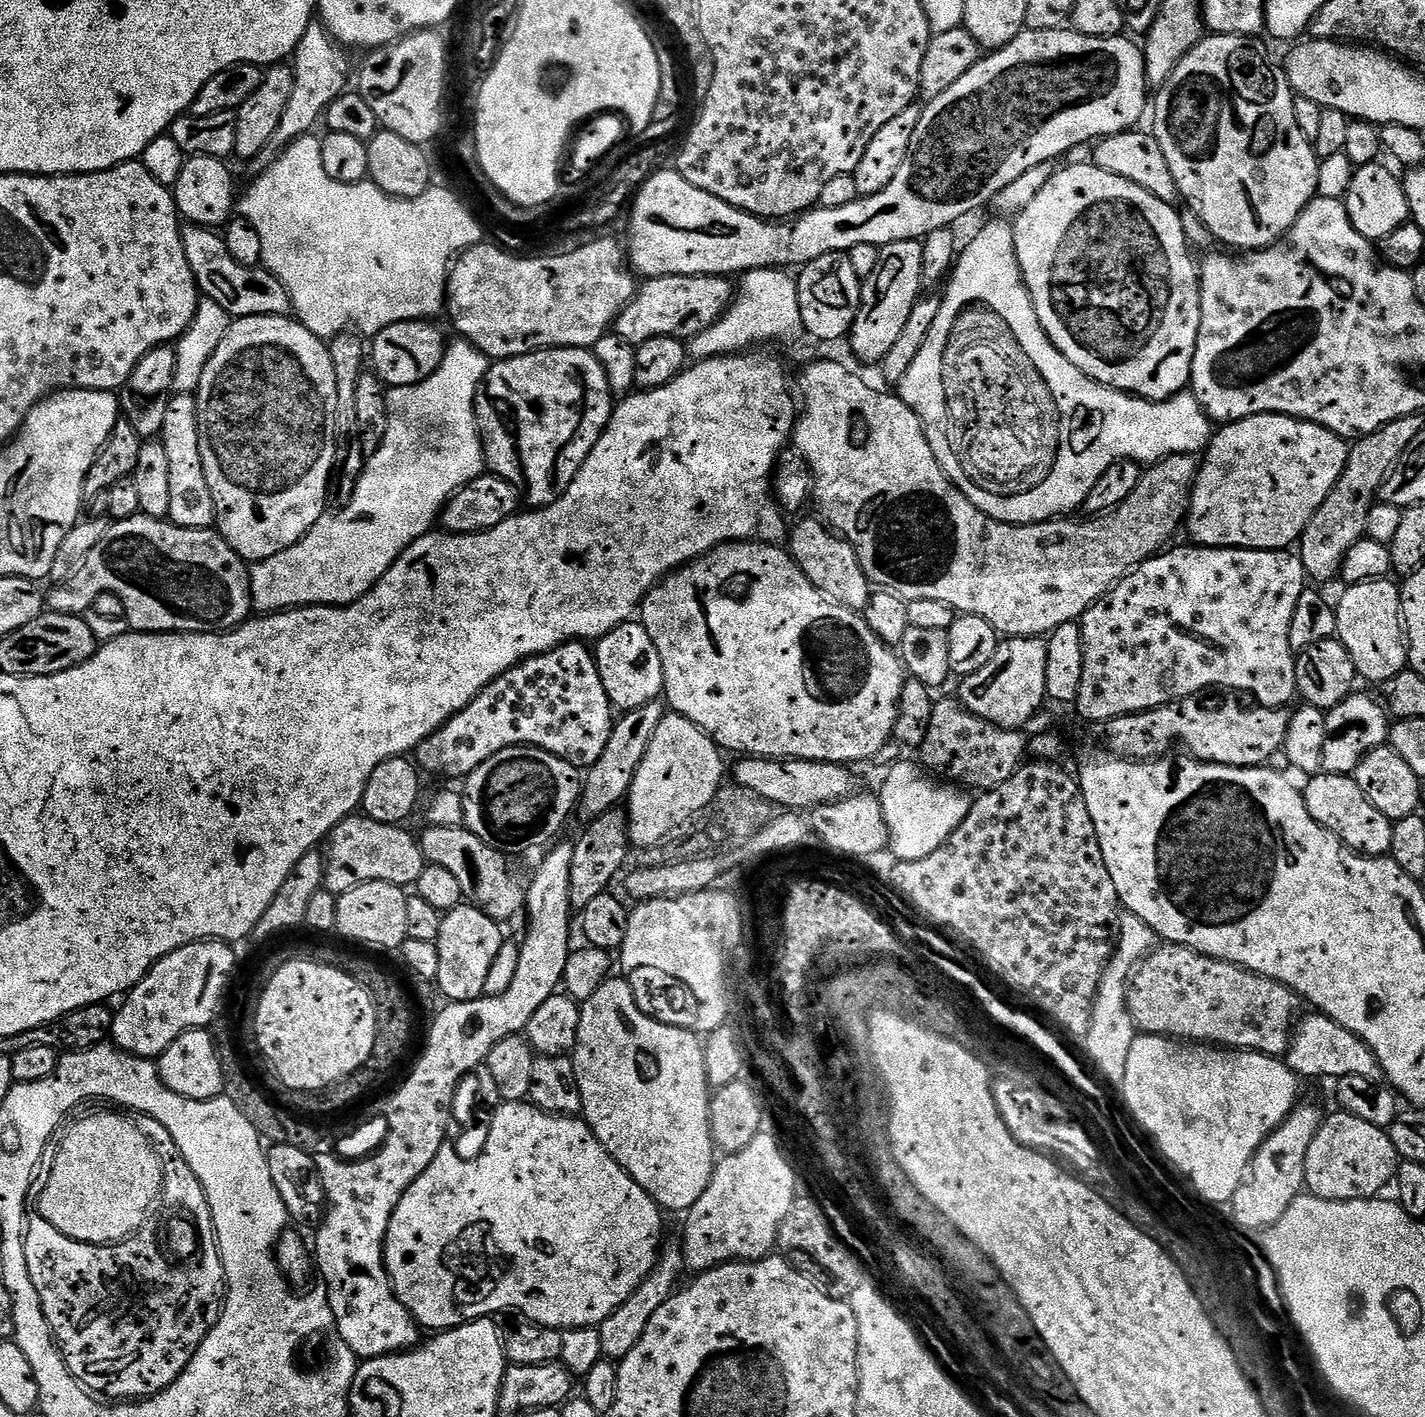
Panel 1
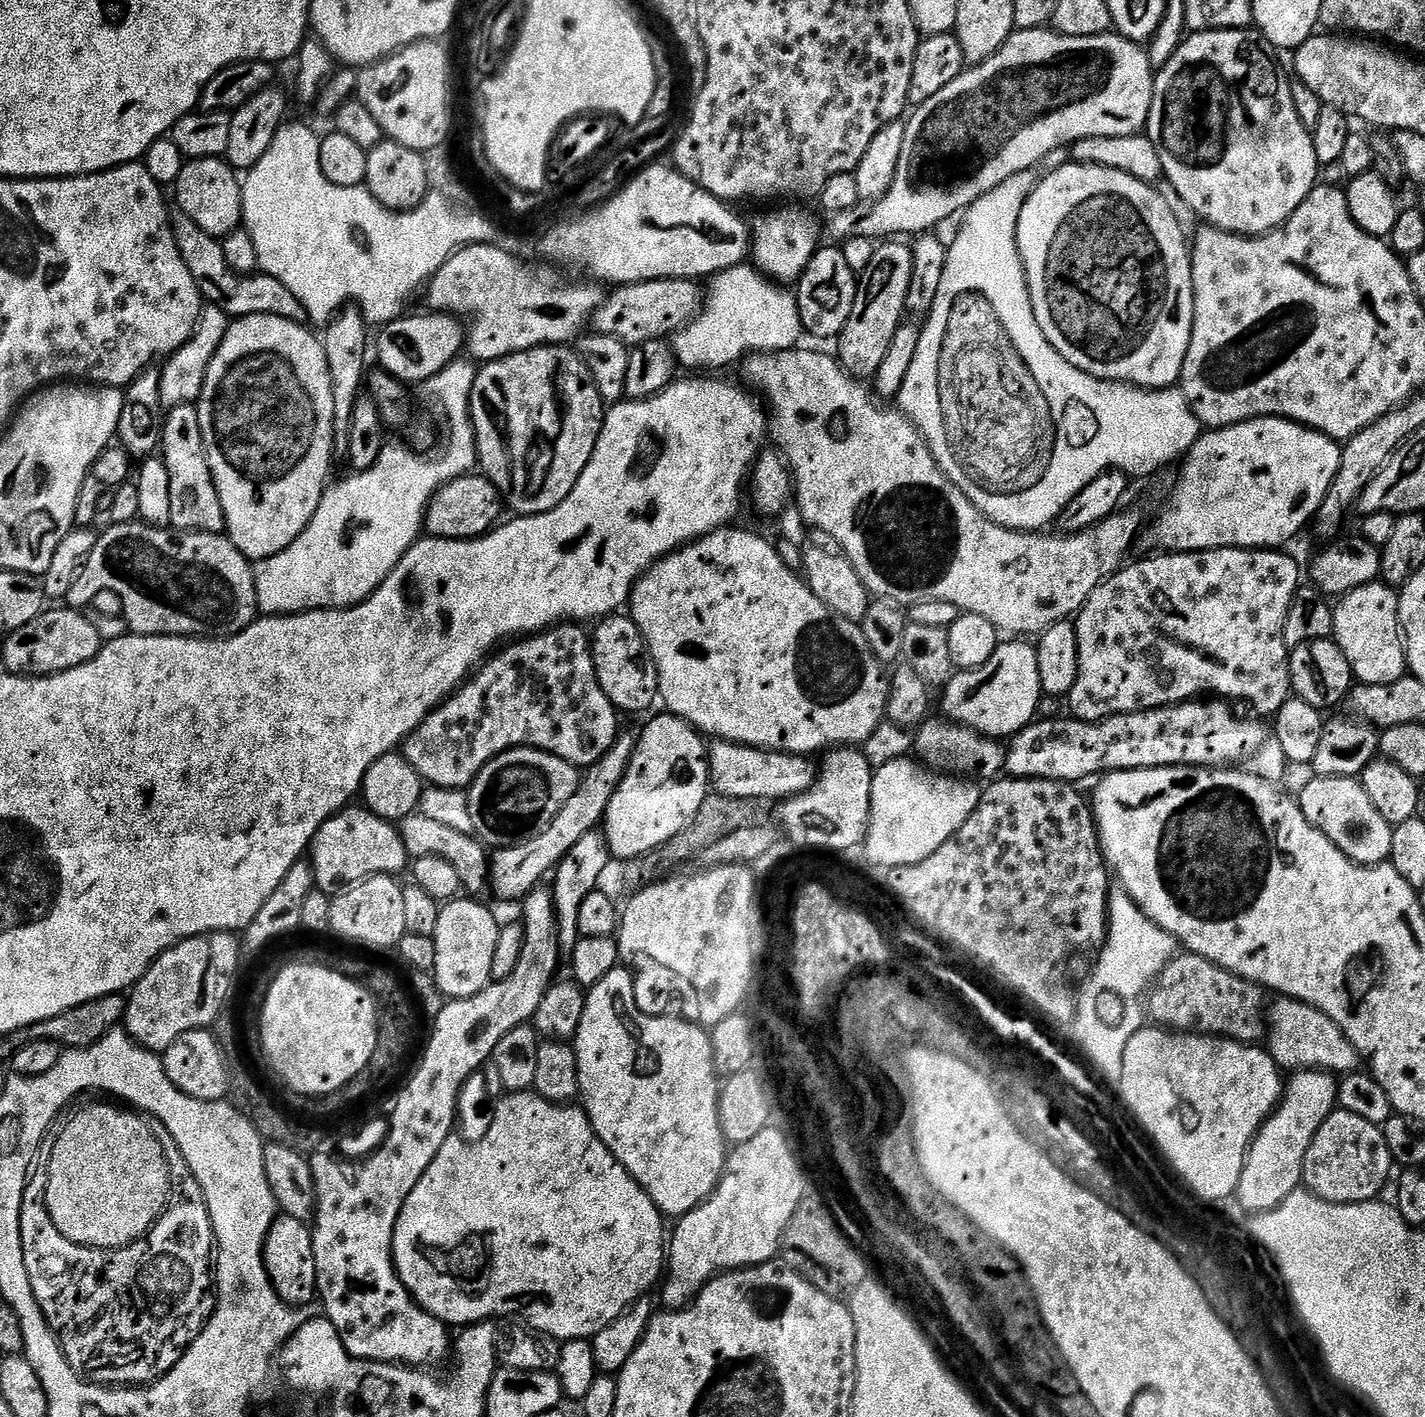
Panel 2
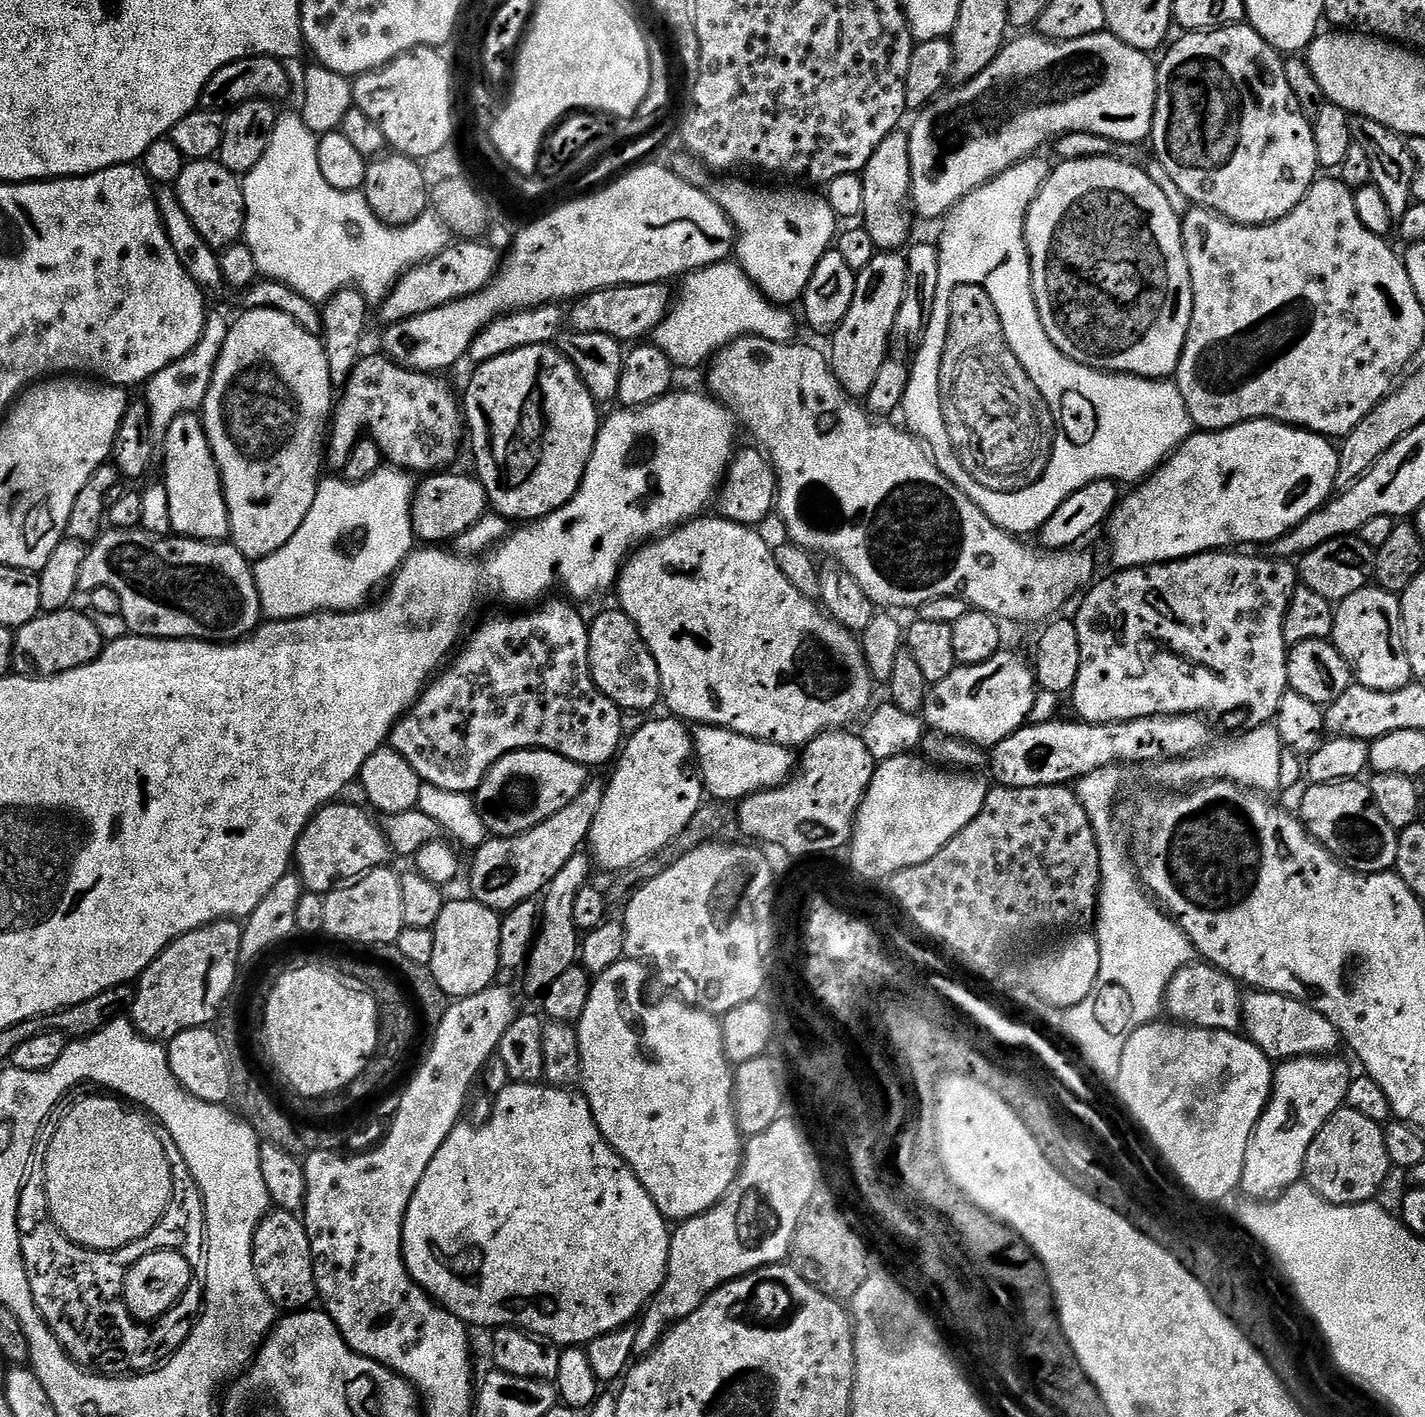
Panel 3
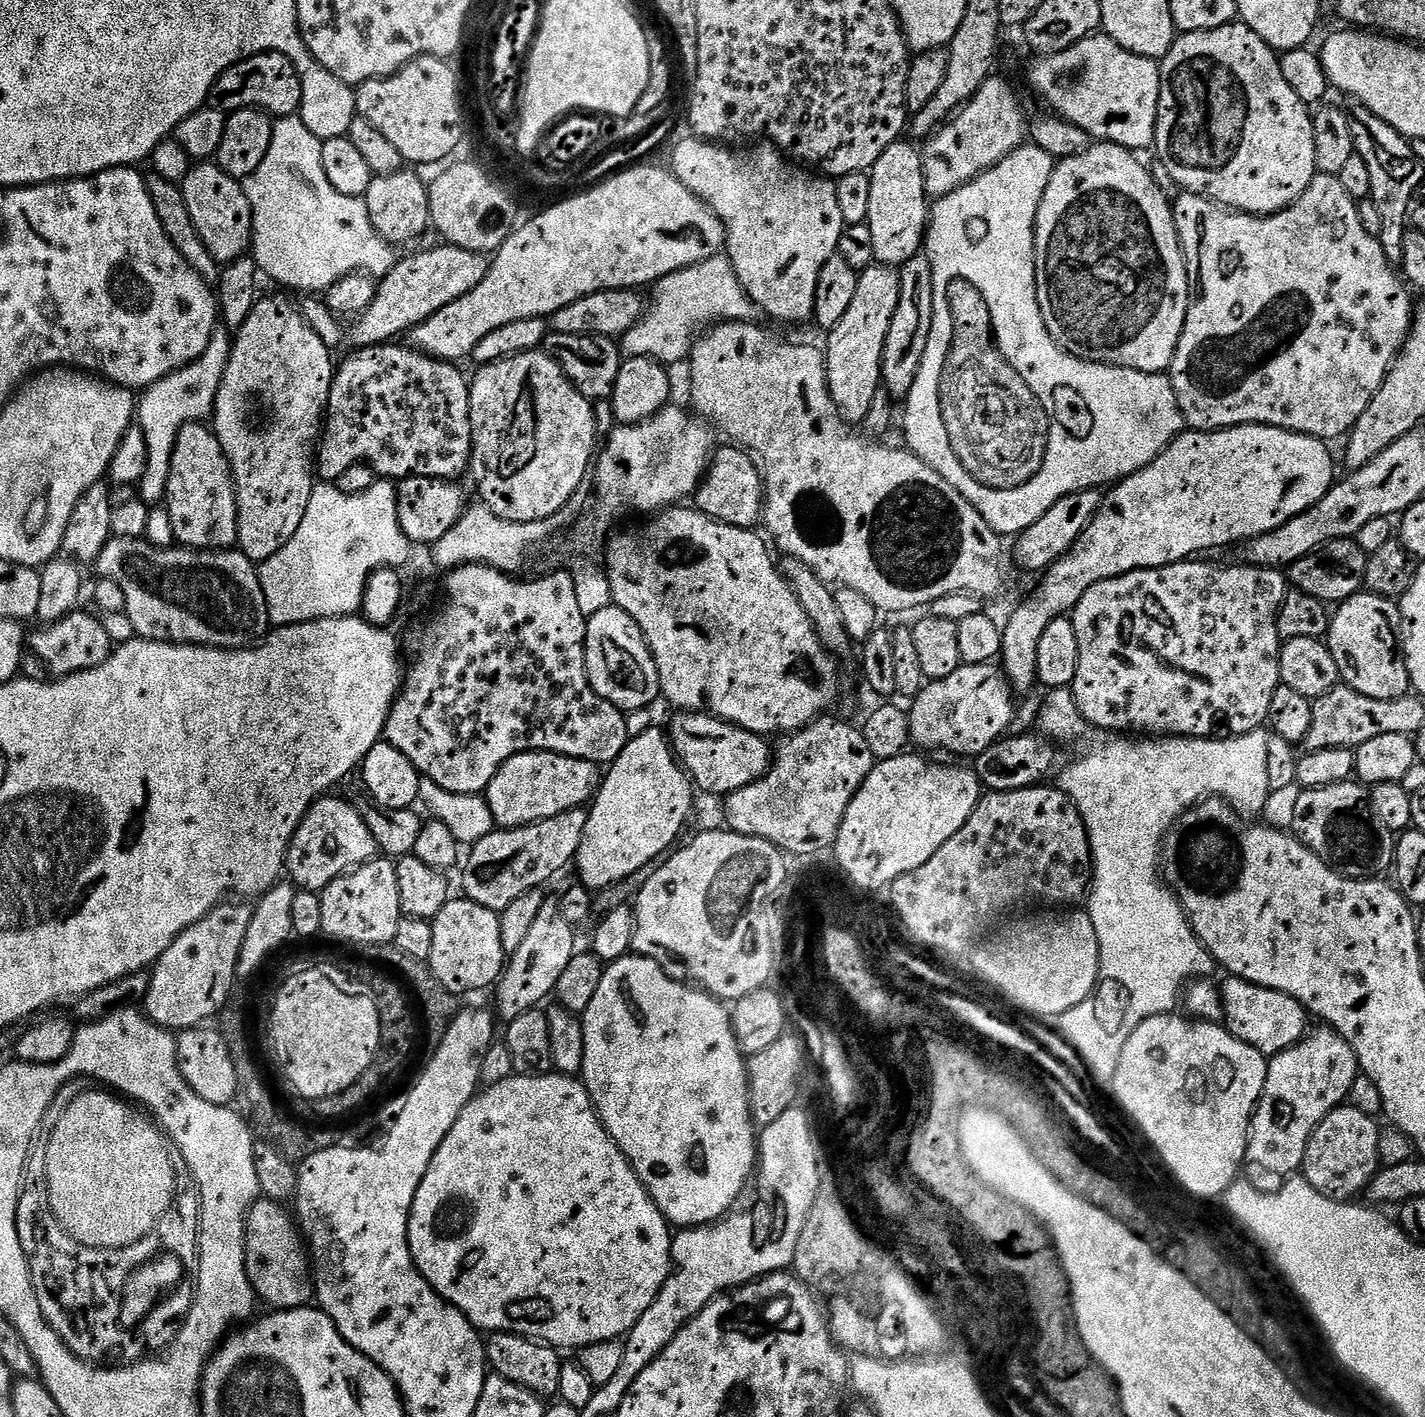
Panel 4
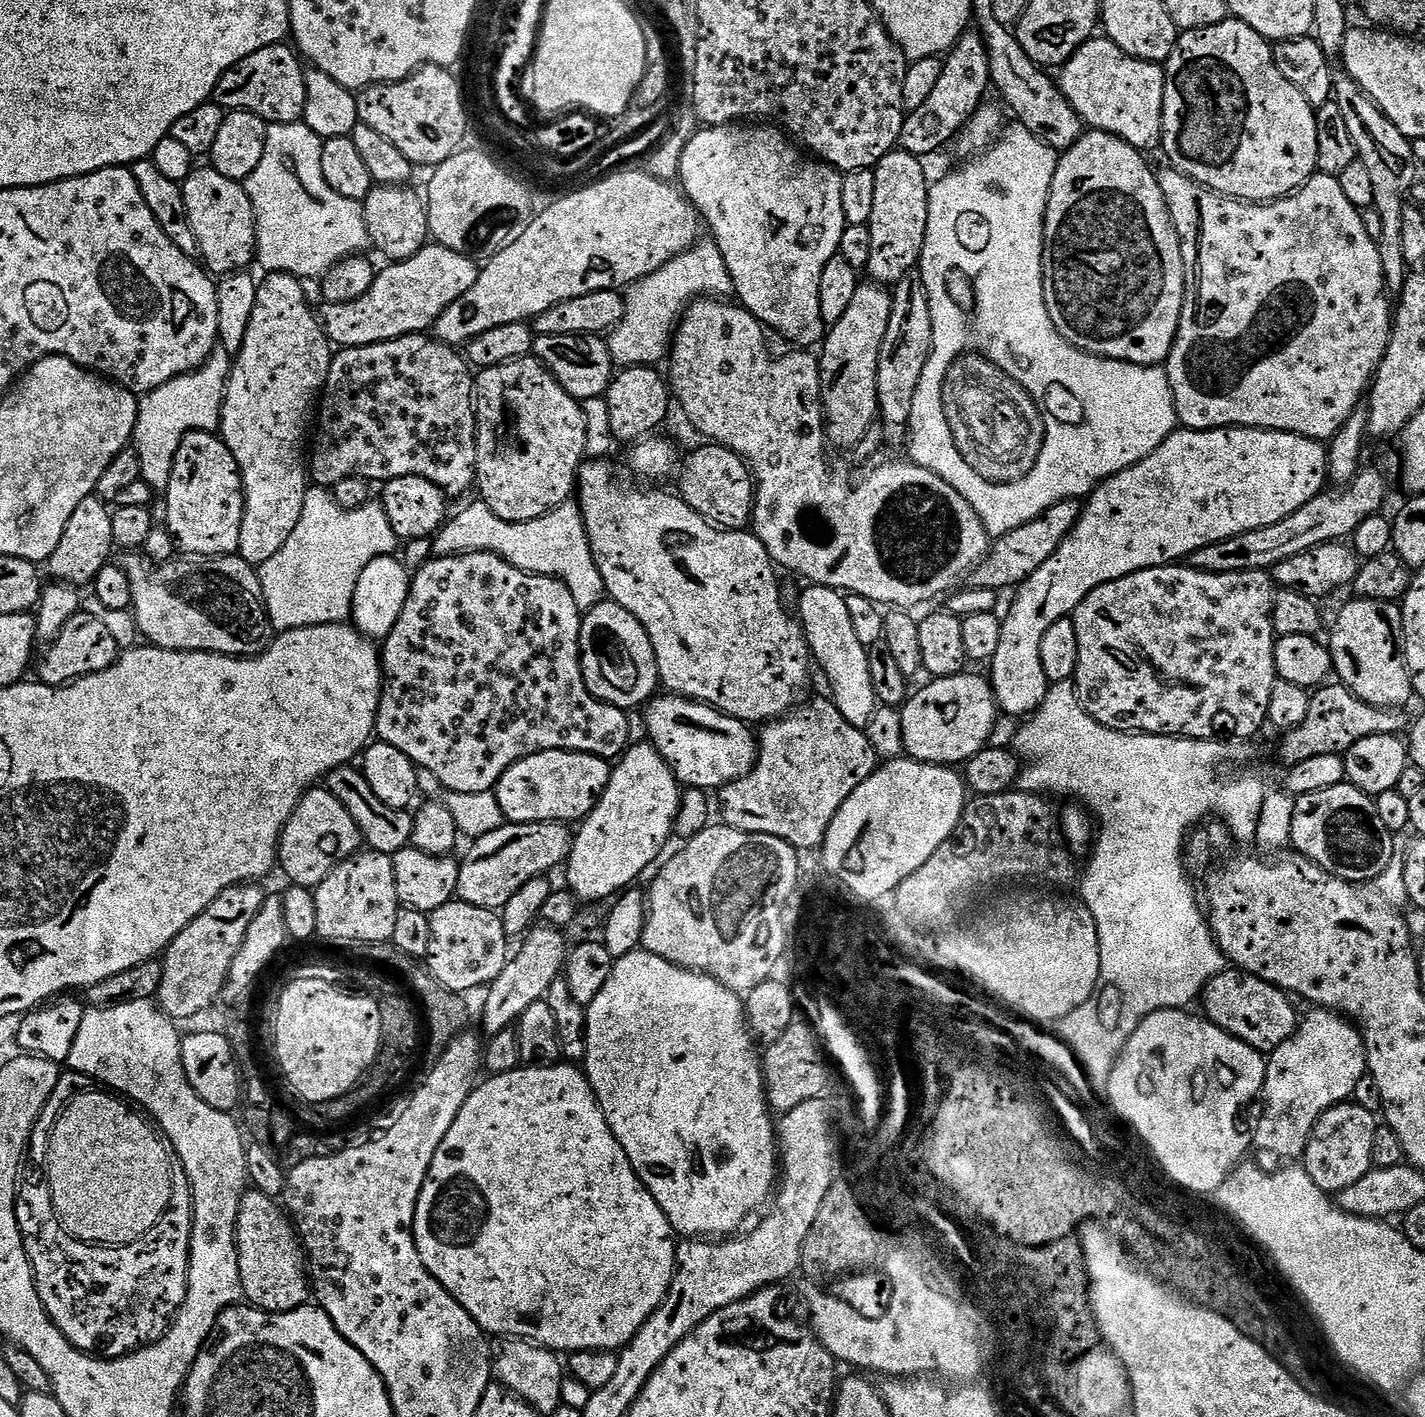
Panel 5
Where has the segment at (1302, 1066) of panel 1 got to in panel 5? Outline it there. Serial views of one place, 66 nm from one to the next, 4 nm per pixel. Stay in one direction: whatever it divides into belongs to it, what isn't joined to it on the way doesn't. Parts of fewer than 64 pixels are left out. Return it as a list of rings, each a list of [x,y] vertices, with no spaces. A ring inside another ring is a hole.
[[[1235,966],[1218,973],[1209,984],[1203,985],[1203,1000],[1206,1019],[1234,1038],[1246,1042],[1246,1046],[1255,1052],[1270,1054],[1296,1032],[1298,1015],[1289,993]]]

